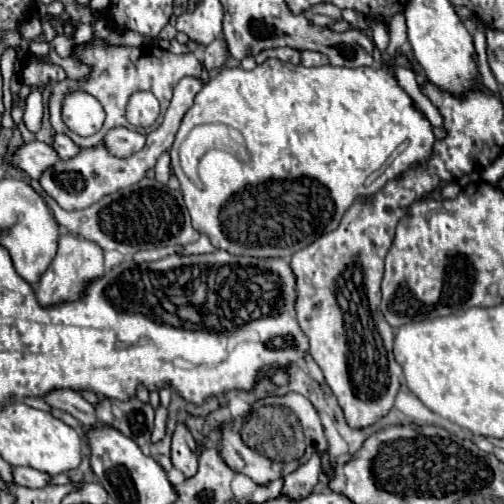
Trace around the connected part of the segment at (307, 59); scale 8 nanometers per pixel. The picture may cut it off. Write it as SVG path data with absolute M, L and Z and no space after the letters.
M304 50L302 52L302 66L324 66L328 64L328 56L322 52L310 52Z

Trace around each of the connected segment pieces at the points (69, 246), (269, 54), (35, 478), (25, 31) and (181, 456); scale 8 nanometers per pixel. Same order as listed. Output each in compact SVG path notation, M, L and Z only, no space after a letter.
M64 234L58 240L58 252L56 252L52 264L40 276L38 292L36 292L38 302L42 306L50 306L50 304L58 304L58 302L64 302L64 300L74 300L74 296L78 296L78 292L82 292L90 280L102 276L102 272L104 272L102 248L96 242L90 242L82 236Z
M288 46L260 52L256 56L256 64L262 64L266 58L278 58L278 60L284 60L284 62L290 62L290 64L300 64L300 52L296 48L288 48Z
M14 468L14 482L26 488L46 488L50 484L50 476L34 468Z
M30 16L30 20L26 20L26 24L22 24L22 32L20 32L26 40L36 40L38 36L42 36L42 24L38 16Z
M184 424L176 426L172 438L172 464L178 468L186 478L192 478L198 472L198 454L196 442Z

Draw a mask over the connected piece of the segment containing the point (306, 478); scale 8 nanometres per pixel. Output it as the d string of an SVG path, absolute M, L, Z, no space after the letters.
M312 456L296 472L284 478L282 496L288 496L290 500L306 498L312 492L312 488L316 486L318 476L320 476L320 456Z

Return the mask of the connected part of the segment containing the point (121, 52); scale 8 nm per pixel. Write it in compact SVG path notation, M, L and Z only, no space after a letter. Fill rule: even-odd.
M100 18L94 26L94 38L90 42L84 42L84 44L78 44L74 50L72 50L72 58L76 58L80 64L88 66L88 76L86 80L74 80L74 78L64 78L60 82L54 82L52 84L52 92L50 92L50 100L48 100L48 108L50 108L50 124L56 132L62 132L66 136L70 136L74 140L76 146L96 146L102 142L102 138L106 136L108 130L116 128L116 126L124 126L124 128L134 128L126 116L124 116L124 110L126 110L126 100L130 98L130 94L134 90L150 90L158 98L160 106L162 106L162 116L172 100L172 92L176 88L176 84L190 76L190 78L198 78L200 72L202 72L202 64L200 60L196 58L196 54L192 52L186 52L186 54L170 54L168 50L162 50L154 44L146 44L146 46L140 46L140 48L132 48L132 46L124 46L124 44L110 44L108 42L108 34L110 34L110 22L106 18ZM70 86L80 86L84 88L86 92L90 92L94 98L98 98L106 110L106 122L104 122L104 128L100 132L96 132L94 136L90 138L82 138L78 134L74 134L60 118L60 104L62 104L62 98L64 94L70 90Z

